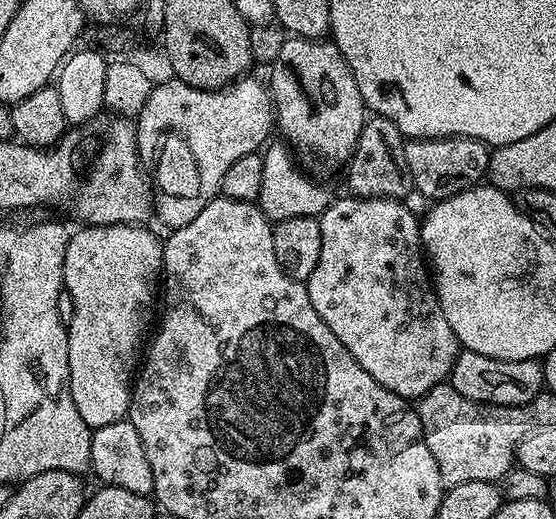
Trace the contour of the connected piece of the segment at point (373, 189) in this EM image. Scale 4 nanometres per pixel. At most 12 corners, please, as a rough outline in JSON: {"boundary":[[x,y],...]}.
{"boundary":[[369,116],[347,163],[350,195],[414,193],[406,139]]}

